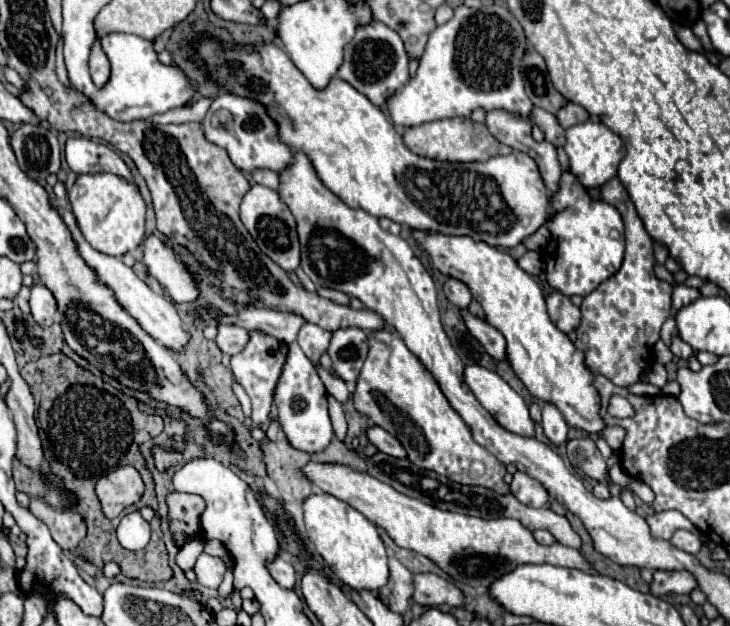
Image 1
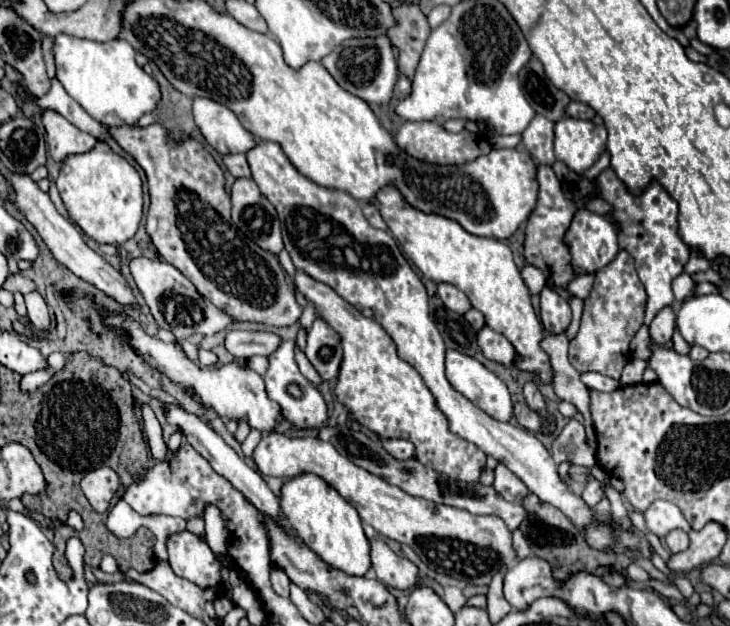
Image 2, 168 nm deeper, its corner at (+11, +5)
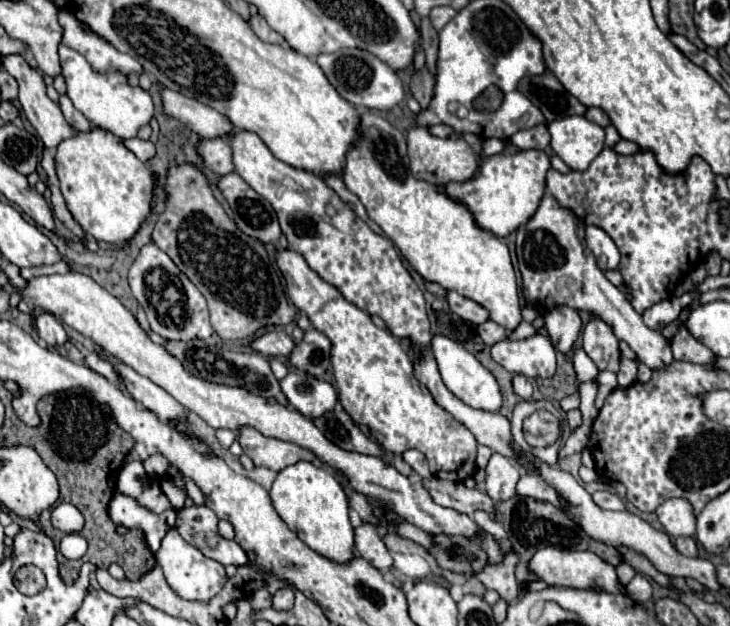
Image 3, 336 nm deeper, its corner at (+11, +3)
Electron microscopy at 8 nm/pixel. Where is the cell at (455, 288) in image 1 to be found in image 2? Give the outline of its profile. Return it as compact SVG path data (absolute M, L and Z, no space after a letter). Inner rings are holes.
M440 283L438 285L438 295L440 295L440 299L444 301L444 305L450 309L450 311L454 311L454 313L458 313L458 315L464 315L472 305L470 305L470 299L460 291L460 289L456 289L454 285L450 285L450 283Z

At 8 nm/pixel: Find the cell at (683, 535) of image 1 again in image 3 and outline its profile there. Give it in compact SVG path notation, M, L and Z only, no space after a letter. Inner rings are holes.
M676 537L674 547L676 547L682 555L686 555L686 557L696 557L696 555L698 555L698 547L696 547L694 537Z

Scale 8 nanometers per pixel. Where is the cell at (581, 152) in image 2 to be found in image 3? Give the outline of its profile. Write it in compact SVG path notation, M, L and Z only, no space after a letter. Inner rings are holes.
M572 115L548 125L554 153L572 169L584 171L604 149L604 129L586 117Z

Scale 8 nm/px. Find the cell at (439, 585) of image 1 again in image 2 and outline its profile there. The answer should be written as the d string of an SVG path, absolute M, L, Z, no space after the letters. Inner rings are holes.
M382 539L370 541L370 559L376 577L396 589L410 589L418 583L418 569L406 557L396 555Z

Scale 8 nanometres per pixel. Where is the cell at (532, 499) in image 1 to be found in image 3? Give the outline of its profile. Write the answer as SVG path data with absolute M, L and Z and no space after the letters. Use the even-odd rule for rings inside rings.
M494 453L486 467L486 491L488 495L498 501L508 501L516 495L516 481L520 479L520 467L514 465L508 457Z

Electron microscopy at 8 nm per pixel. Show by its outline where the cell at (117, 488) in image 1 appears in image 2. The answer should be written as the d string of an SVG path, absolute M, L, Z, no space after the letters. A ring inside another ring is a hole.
M100 467L100 469L90 471L82 479L80 485L82 485L82 491L84 491L86 499L90 501L90 505L96 511L104 513L110 505L112 495L118 491L120 481L118 481L118 475L110 467Z

